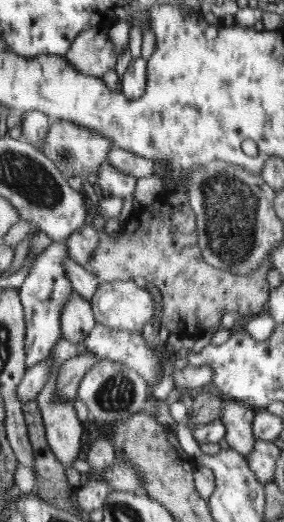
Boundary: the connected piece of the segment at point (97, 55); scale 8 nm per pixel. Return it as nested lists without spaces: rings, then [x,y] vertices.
[[[90,27],[90,30],[85,30],[80,36],[74,38],[73,44],[70,45],[68,52],[65,54],[65,58],[82,73],[102,79],[108,69],[115,69],[117,55],[110,38],[108,38],[108,28],[102,30],[98,27]]]

